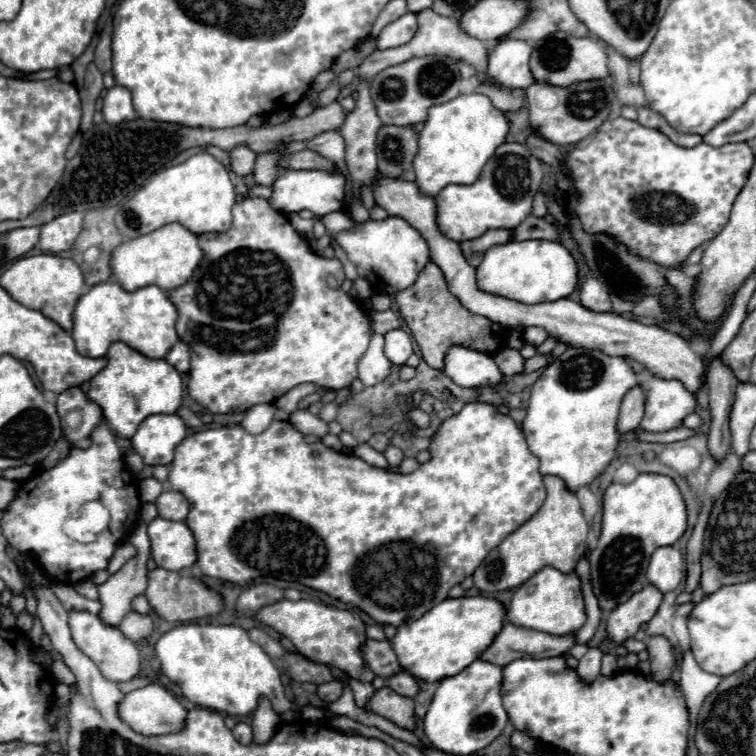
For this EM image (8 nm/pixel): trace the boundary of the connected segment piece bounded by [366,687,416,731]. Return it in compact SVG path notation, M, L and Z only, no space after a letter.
M382 687L374 693L374 697L370 699L368 711L378 713L390 721L394 721L398 727L402 729L414 729L416 721L414 721L414 701L402 695L396 695L396 691L392 691L390 687Z

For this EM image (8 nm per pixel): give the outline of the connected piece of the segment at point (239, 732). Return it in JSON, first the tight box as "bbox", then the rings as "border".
{"bbox":[232,723,252,745],"border":[[[238,723],[238,725],[232,729],[232,733],[236,735],[236,739],[238,739],[240,743],[244,743],[244,745],[252,743],[252,727],[250,727],[248,723]]]}

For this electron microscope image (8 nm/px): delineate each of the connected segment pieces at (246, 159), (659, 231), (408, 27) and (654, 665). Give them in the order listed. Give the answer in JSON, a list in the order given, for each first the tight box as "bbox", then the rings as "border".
[{"bbox":[230,145,256,177],"border":[[[240,145],[240,147],[234,147],[230,151],[230,167],[236,175],[244,177],[244,175],[250,175],[252,169],[254,169],[254,161],[256,161],[256,153],[250,151],[248,147]]]},{"bbox":[564,117,754,267],"border":[[[616,117],[584,145],[578,145],[568,153],[564,169],[568,171],[574,193],[566,195],[566,207],[572,215],[578,215],[586,233],[610,235],[630,253],[660,267],[680,267],[696,247],[714,239],[724,229],[732,203],[746,185],[752,165],[754,153],[746,143],[728,143],[722,147],[698,143],[692,149],[684,149],[656,129]]]},{"bbox":[376,13,416,49],"border":[[[406,13],[400,19],[396,19],[394,23],[388,23],[388,27],[384,27],[380,31],[380,35],[376,37],[376,49],[388,49],[388,47],[400,47],[404,43],[408,43],[414,33],[416,33],[416,15],[414,13]]]},{"bbox":[648,637,674,683],"border":[[[650,637],[648,641],[648,653],[650,653],[650,677],[658,683],[672,681],[672,667],[674,667],[674,655],[668,639],[664,637]]]}]

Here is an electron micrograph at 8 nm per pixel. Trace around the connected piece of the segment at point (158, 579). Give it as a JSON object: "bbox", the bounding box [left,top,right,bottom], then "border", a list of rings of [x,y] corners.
{"bbox":[144,567,222,623],"border":[[[156,567],[154,571],[148,573],[148,587],[144,591],[144,597],[148,599],[150,607],[160,615],[162,619],[170,623],[188,623],[200,617],[210,617],[216,615],[222,609],[220,597],[206,587],[198,577],[188,575],[188,573],[176,573],[176,571],[166,571]]]}

